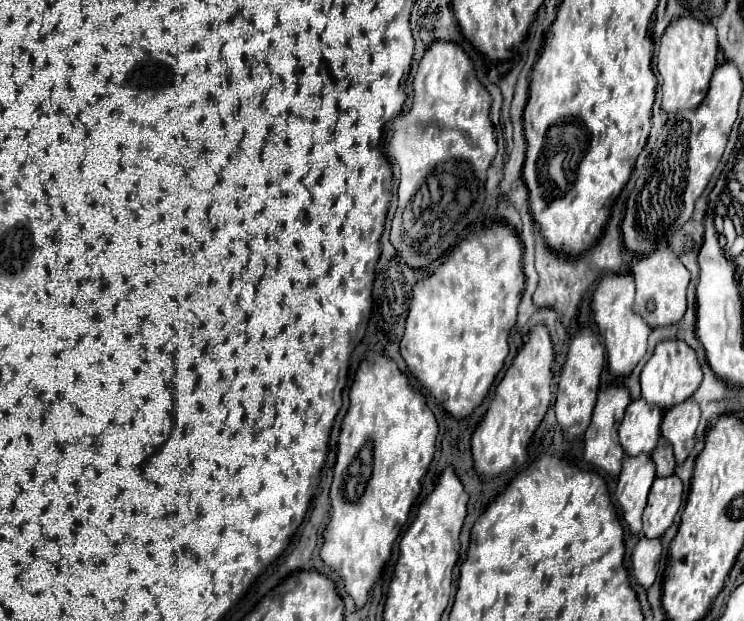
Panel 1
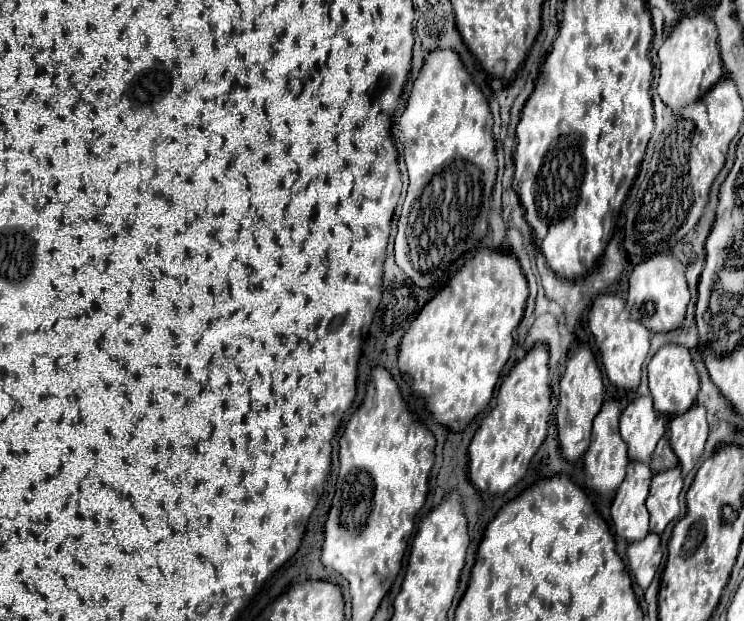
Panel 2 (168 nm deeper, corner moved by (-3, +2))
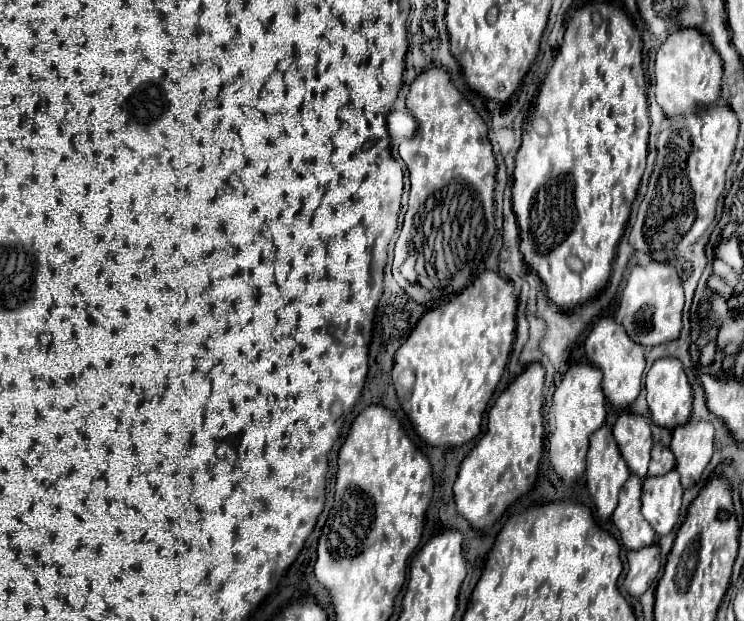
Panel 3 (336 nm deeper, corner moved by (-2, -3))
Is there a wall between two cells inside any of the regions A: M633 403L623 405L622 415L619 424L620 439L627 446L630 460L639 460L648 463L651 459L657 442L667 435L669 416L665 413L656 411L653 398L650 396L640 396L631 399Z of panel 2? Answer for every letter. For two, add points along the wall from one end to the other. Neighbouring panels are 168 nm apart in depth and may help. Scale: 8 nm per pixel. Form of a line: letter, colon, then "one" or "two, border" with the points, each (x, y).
A: one

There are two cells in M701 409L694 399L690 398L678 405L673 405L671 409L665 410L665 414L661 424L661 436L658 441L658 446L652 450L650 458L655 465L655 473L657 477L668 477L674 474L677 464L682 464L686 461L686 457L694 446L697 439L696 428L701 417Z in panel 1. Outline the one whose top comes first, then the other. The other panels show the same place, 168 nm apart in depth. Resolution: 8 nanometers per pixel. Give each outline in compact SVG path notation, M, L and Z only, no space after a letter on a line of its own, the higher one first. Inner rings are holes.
M692 398L665 410L661 424L661 436L673 445L677 464L684 463L696 445L696 428L701 415L700 406Z
M660 436L658 446L650 454L657 477L668 477L674 474L677 461L673 453L673 445L663 436Z

